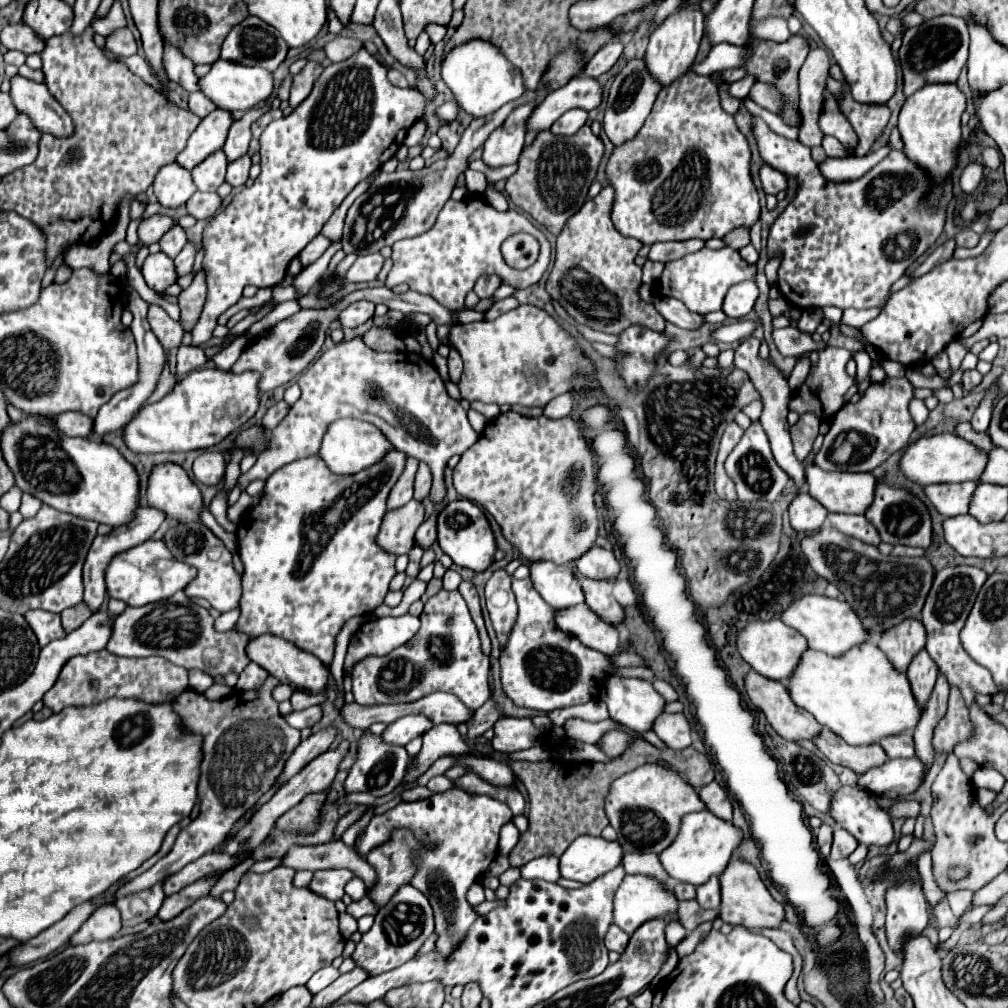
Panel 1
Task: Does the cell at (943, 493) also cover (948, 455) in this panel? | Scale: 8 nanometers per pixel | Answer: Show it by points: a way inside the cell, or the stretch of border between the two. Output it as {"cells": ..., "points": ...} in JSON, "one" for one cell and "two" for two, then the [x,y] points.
{"cells":"two","points":[[925,487],[929,486],[930,484],[937,483],[955,484],[967,481],[974,481],[979,483]]}

